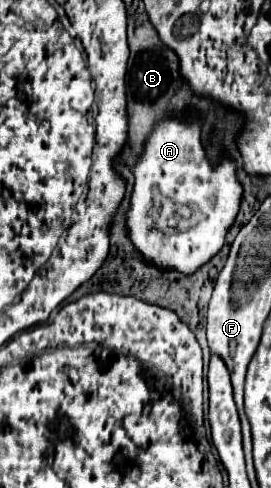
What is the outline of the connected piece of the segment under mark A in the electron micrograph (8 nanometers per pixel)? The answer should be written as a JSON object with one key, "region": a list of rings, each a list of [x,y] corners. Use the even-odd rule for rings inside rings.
{"region":[[[164,120],[158,122],[152,130],[148,142],[144,144],[144,152],[134,168],[134,192],[132,192],[132,208],[126,214],[128,218],[128,230],[134,246],[140,250],[146,262],[158,266],[158,268],[170,268],[178,270],[182,274],[196,272],[202,264],[208,262],[224,244],[224,234],[234,222],[242,198],[242,186],[236,180],[236,166],[230,160],[222,160],[218,164],[210,164],[206,158],[204,144],[200,140],[200,124],[188,122],[180,124],[176,120]],[[164,202],[174,204],[172,218],[168,220],[170,228],[176,228],[180,220],[186,222],[184,230],[158,230],[158,210]]]}

